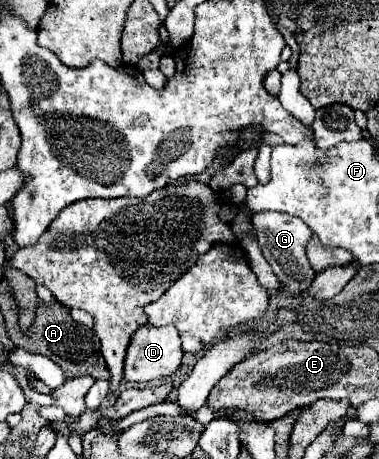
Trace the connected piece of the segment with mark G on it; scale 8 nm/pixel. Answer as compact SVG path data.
M263 211L253 217L253 225L257 231L257 241L263 249L263 255L267 263L271 265L273 273L277 279L287 287L291 295L301 295L313 281L315 271L311 269L307 257L305 257L305 245L311 241L311 229L293 215L287 213L273 213L273 211Z

